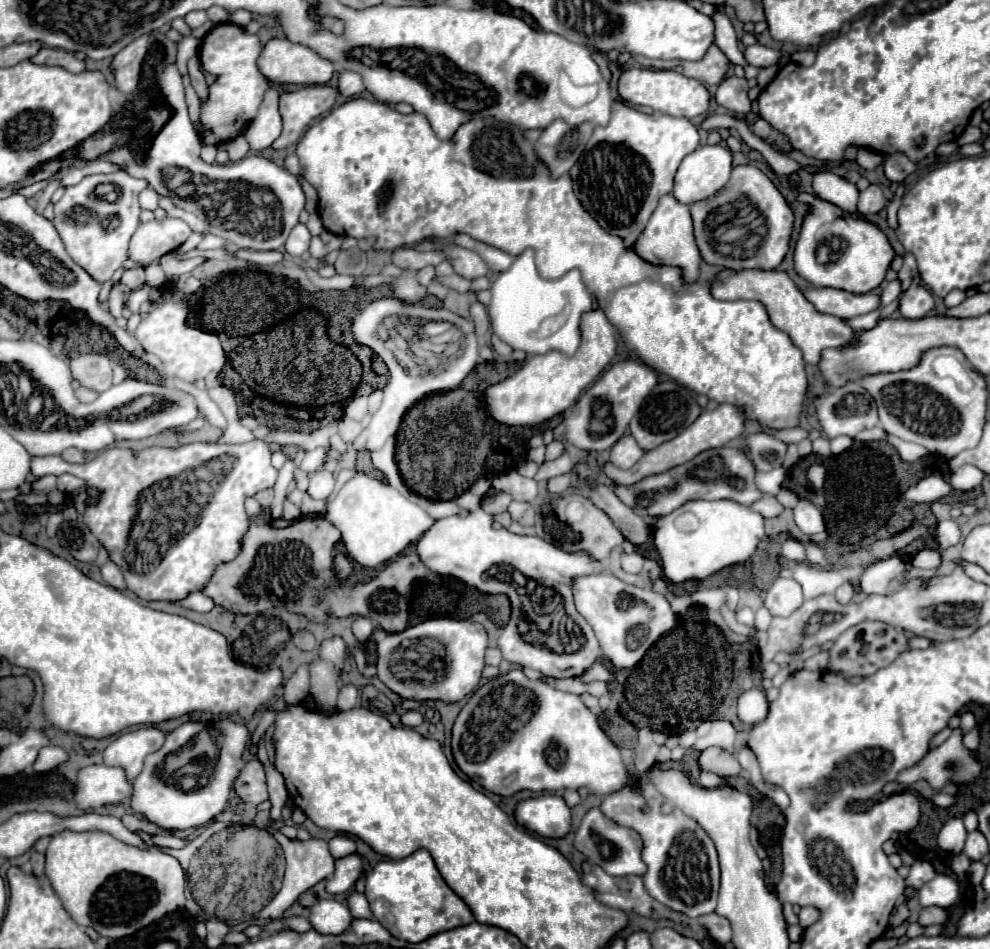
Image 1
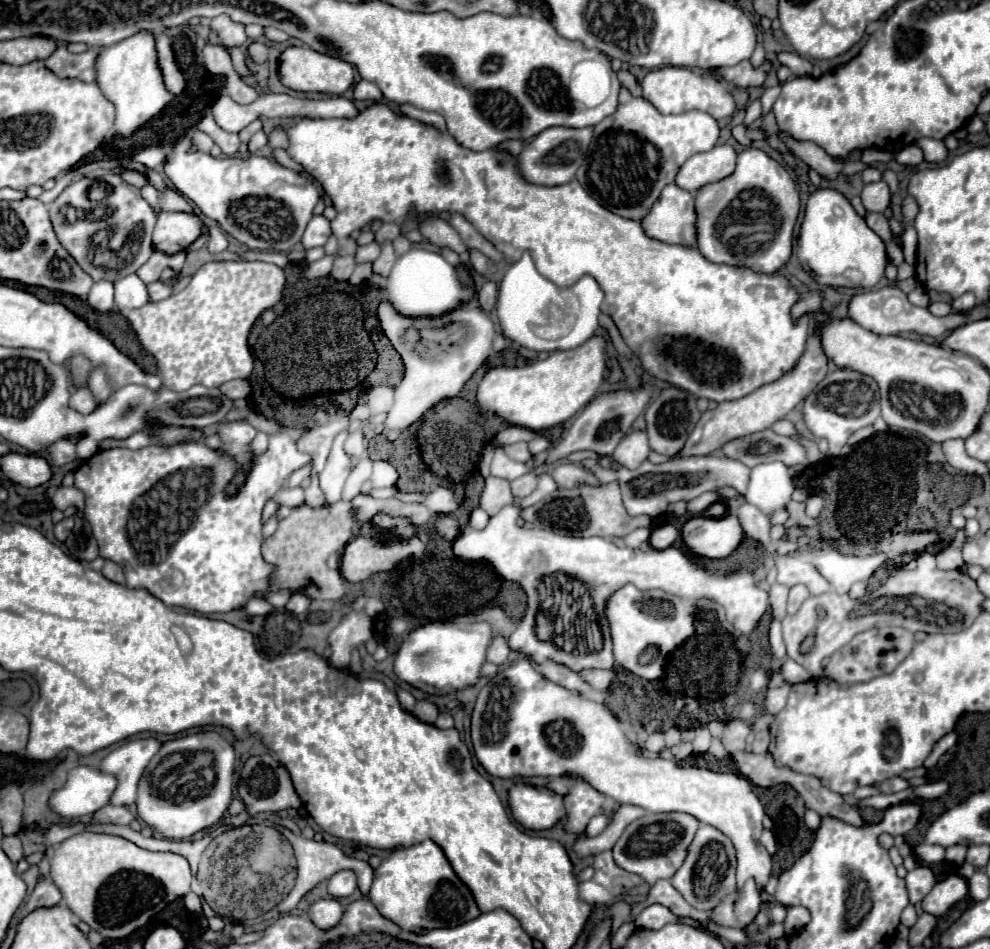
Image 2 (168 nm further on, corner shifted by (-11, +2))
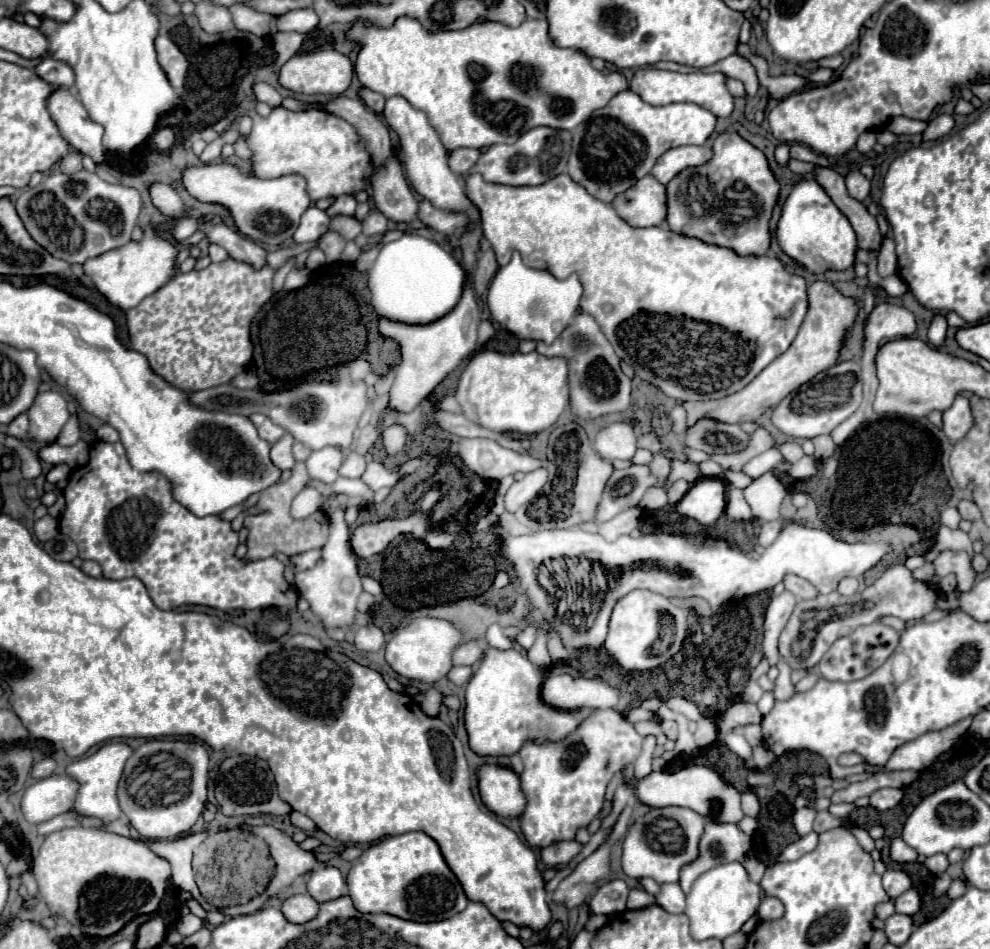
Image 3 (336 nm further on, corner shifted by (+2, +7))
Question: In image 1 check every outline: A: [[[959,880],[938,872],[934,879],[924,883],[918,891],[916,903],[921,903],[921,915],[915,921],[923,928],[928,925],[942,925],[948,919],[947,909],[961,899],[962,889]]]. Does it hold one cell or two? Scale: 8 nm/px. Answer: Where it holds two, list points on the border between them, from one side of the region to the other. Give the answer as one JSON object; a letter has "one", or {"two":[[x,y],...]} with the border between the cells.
{"A":{"two":[[919,909],[927,906],[940,906],[946,910]]}}

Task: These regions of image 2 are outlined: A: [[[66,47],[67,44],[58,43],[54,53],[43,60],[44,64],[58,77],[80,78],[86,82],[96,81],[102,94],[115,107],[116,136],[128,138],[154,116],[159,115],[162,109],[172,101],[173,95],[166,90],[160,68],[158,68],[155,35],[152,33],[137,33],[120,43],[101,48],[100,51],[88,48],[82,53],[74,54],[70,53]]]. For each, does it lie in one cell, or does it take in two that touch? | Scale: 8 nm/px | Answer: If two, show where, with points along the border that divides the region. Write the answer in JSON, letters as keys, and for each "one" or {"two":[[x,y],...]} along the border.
{"A":{"two":[[99,51],[95,60],[96,80]]}}

